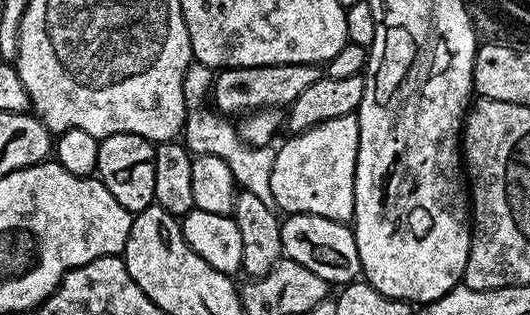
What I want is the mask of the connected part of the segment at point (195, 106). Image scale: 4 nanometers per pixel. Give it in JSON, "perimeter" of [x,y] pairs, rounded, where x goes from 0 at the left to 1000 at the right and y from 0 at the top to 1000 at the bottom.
{"perimeter":[[[370,197],[357,206],[345,248],[345,298],[349,302],[349,403],[345,454],[364,495],[396,495],[421,502],[428,527],[436,527],[436,552],[447,568],[447,594],[457,610],[481,616],[496,641],[496,654],[523,660],[519,616],[511,616],[511,527],[519,527],[519,479],[513,467],[485,470],[455,435],[449,397],[438,378],[404,349],[391,327],[391,308],[400,295],[406,251],[404,219],[389,203]]]}

